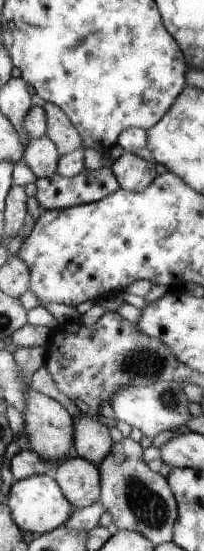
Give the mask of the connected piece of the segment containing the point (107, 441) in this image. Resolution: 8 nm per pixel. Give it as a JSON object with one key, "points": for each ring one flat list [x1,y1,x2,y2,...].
{"points":[[78,415,73,418,73,447,77,457,96,466,112,451,109,427,98,416]]}

